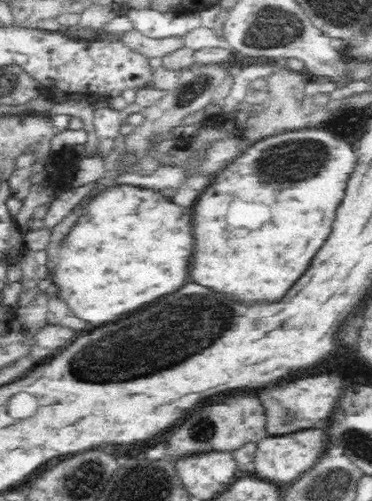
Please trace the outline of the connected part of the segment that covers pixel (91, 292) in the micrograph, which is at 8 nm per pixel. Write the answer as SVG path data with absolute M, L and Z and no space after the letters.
M120 184L104 188L103 192L85 203L70 224L59 249L60 259L55 265L53 293L58 285L58 297L68 303L72 313L94 327L108 325L128 313L140 311L156 299L178 291L188 283L190 259L194 253L192 217L190 209L180 209L170 203L163 191Z

